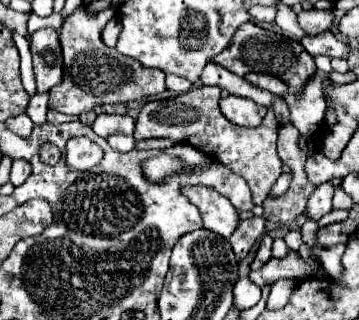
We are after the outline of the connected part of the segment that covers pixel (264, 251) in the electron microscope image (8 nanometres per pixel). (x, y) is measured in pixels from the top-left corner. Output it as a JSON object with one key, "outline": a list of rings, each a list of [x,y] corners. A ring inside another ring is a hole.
{"outline":[[[263,235],[261,247],[259,247],[259,251],[257,251],[257,255],[255,255],[253,263],[251,263],[251,269],[259,269],[265,261],[271,259],[271,243],[273,243],[273,239],[269,235]]]}

